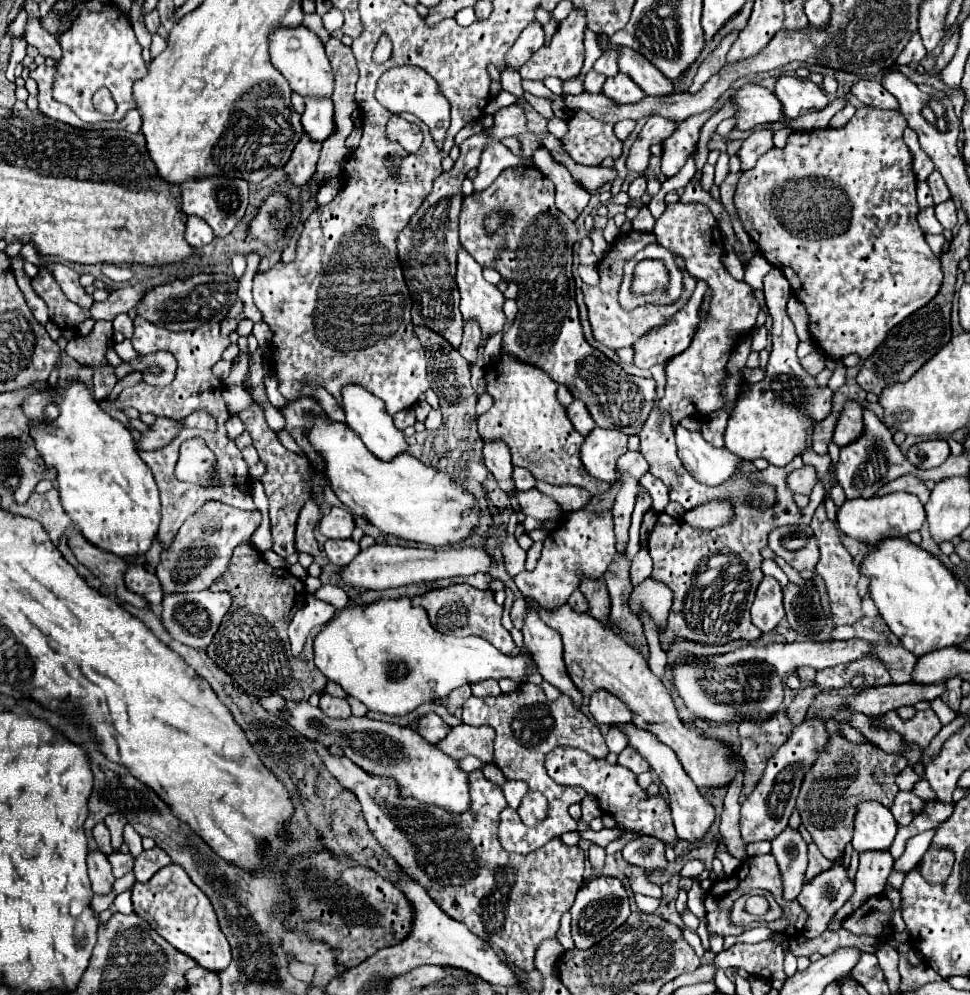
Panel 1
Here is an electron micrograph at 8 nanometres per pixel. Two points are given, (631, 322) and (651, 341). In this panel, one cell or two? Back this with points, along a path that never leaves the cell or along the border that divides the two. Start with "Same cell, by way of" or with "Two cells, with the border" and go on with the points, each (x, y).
Two cells, with the border (633, 348), (633, 345), (647, 331), (664, 325), (673, 315)

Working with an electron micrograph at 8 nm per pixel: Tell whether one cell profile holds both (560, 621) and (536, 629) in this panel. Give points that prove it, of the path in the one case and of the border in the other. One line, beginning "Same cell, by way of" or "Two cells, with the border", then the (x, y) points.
Two cells, with the border (529, 607), (533, 608), (540, 615), (543, 623), (546, 623), (551, 629), (558, 631), (562, 639), (562, 658), (564, 658), (565, 662)

